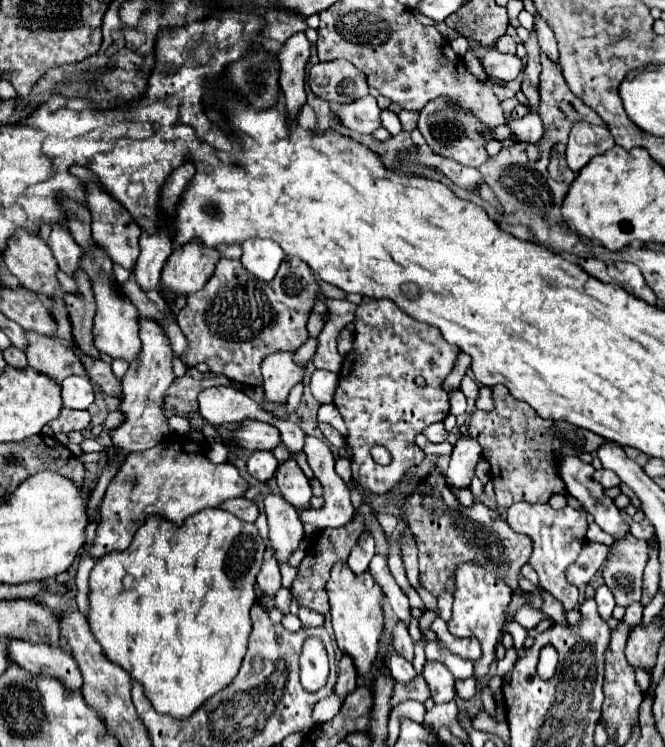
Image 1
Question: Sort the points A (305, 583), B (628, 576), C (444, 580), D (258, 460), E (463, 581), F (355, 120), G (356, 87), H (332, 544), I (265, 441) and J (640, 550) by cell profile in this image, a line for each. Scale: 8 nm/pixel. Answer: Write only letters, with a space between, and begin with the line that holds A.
A H
B J
C
D
E
F
G
I

